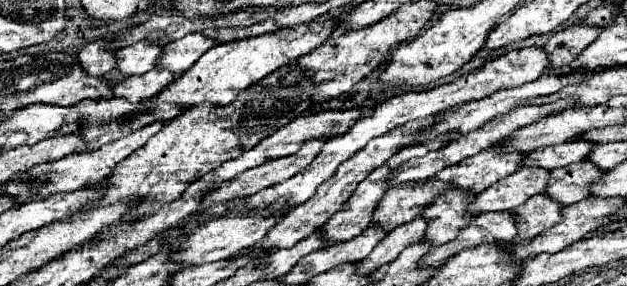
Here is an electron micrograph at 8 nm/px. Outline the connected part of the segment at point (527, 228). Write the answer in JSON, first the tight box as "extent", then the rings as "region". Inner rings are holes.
{"extent":[510,195,562,241],"region":[[[536,195],[530,197],[520,209],[512,209],[510,213],[516,217],[516,227],[518,227],[518,237],[522,241],[536,237],[544,229],[552,227],[562,219],[560,215],[562,205],[552,201],[546,195]]]}

